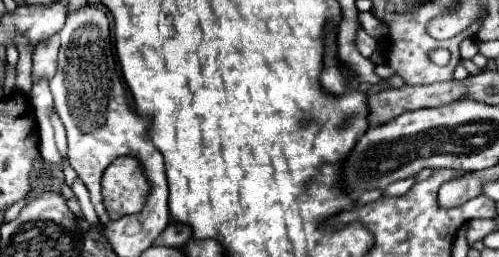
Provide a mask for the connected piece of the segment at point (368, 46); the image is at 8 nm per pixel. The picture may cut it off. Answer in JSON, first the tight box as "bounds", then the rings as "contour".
{"bounds":[356,26,378,58],"contour":[[[360,26],[358,32],[356,32],[356,48],[358,48],[358,52],[360,52],[364,58],[370,58],[370,54],[372,54],[374,48],[376,48],[376,44],[378,44],[378,42],[376,42],[372,36],[368,36],[366,30]]]}

